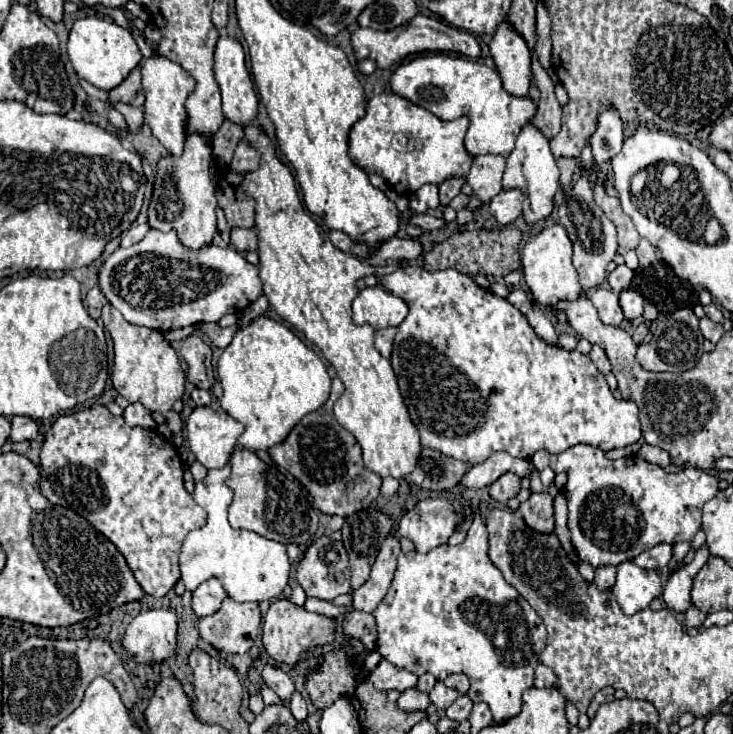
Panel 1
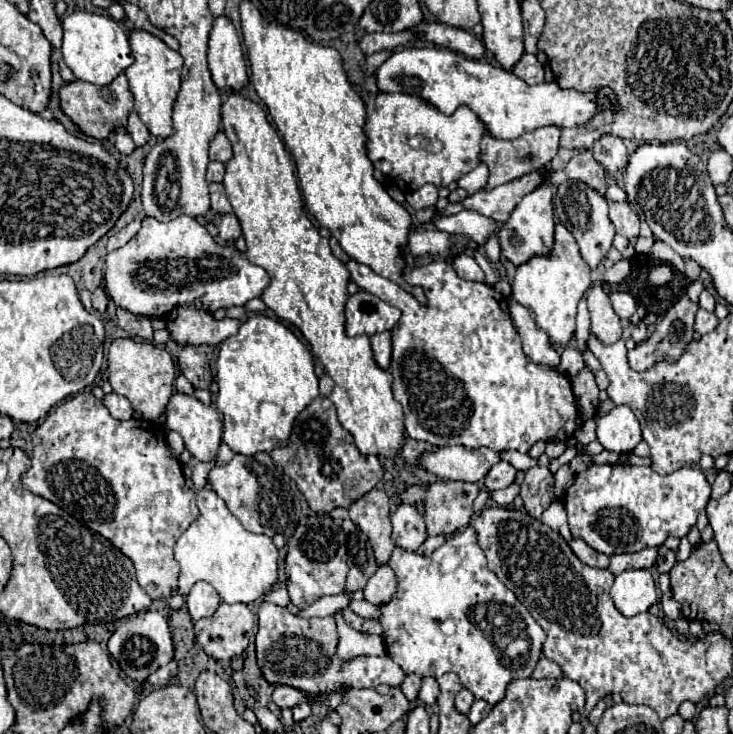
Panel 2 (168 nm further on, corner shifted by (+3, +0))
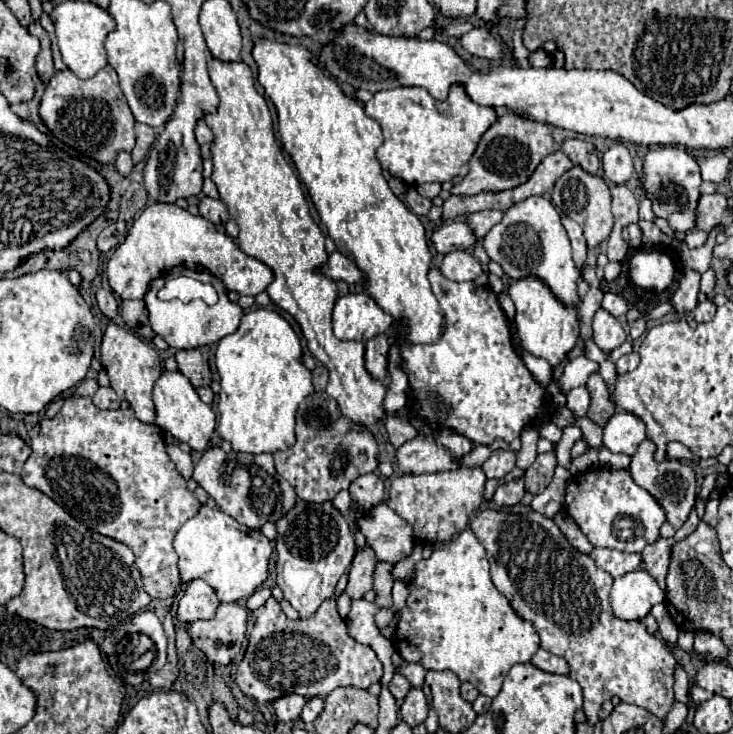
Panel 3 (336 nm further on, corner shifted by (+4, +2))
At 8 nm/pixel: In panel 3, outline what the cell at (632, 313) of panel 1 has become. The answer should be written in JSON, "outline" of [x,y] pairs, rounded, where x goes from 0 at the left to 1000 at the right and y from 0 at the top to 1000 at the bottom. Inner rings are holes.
{"outline":[[[827,398],[824,401],[824,409],[821,409],[821,420],[827,425],[832,425],[835,431],[849,431],[849,428],[854,428],[857,414],[854,414],[854,409],[849,403],[835,401],[835,398]]]}

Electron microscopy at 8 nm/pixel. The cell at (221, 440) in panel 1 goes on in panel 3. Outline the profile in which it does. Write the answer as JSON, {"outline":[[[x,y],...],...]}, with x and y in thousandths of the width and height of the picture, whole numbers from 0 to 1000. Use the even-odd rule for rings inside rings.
{"outline":[[[221,504],[218,515],[210,523],[207,531],[207,545],[210,545],[210,556],[213,556],[213,578],[232,589],[243,602],[254,602],[262,608],[262,613],[281,613],[289,597],[289,589],[295,583],[295,564],[292,559],[278,550],[265,526],[259,523],[259,518],[248,510],[248,507],[235,507],[235,504]]]}

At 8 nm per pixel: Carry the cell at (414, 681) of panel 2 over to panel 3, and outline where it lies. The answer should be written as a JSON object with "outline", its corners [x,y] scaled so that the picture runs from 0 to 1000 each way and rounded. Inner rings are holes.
{"outline":[[[538,918],[535,929],[529,932],[529,940],[532,940],[532,946],[535,946],[540,954],[548,954],[548,951],[557,946],[559,932],[557,932],[557,926],[554,926],[548,918]]]}

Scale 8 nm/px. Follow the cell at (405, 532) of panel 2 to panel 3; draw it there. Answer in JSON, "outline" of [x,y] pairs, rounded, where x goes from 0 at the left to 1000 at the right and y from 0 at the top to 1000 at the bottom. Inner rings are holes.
{"outline":[[[524,684],[494,695],[480,687],[472,698],[472,706],[486,714],[486,719],[499,730],[499,738],[513,752],[518,766],[540,768],[548,760],[562,755],[562,719],[540,698],[535,698]]]}

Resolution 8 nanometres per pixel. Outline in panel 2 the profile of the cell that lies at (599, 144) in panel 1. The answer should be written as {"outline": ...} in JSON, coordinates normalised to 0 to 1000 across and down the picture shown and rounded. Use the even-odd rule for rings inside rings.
{"outline":[[[823,183],[806,202],[809,215],[825,226],[825,232],[831,237],[847,232],[855,223],[855,202],[850,196],[847,188],[834,185],[834,183]]]}

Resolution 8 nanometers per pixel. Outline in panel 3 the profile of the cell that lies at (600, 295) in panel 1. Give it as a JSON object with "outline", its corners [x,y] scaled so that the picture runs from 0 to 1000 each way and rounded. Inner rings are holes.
{"outline":[[[821,420],[810,428],[808,447],[810,447],[810,466],[813,466],[813,471],[821,480],[827,480],[827,482],[854,466],[854,452],[846,444],[846,439],[835,428],[821,422]]]}

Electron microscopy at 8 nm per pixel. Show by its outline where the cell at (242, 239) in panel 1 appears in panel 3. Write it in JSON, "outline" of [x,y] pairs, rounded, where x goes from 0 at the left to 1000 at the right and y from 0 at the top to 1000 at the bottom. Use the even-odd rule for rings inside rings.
{"outline":[[[278,267],[273,272],[273,278],[270,278],[270,286],[273,286],[273,294],[278,294],[281,300],[286,300],[286,302],[292,302],[297,308],[308,305],[308,300],[314,297],[308,278],[303,272],[295,272],[295,270]]]}

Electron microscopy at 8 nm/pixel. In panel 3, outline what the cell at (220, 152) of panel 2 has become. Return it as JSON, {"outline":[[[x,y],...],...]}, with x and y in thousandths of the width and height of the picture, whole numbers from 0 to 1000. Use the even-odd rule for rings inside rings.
{"outline":[[[270,163],[265,180],[267,180],[267,191],[270,191],[270,196],[273,196],[273,210],[276,210],[276,215],[286,215],[286,196],[289,196],[289,188],[292,188],[289,177],[278,169],[278,163]]]}

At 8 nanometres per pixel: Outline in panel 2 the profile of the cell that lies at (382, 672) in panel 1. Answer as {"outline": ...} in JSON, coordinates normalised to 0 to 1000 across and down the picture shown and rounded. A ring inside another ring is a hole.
{"outline":[[[359,820],[353,828],[353,861],[348,866],[351,902],[364,929],[392,932],[416,946],[454,943],[468,929],[473,937],[512,937],[520,932],[547,935],[553,926],[550,913],[525,894],[490,894],[479,902],[465,902],[457,894],[460,853],[454,839],[411,842],[372,820]]]}

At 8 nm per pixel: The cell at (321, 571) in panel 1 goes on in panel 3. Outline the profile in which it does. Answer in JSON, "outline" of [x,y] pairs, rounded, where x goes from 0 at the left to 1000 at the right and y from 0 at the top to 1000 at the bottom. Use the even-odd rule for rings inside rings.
{"outline":[[[407,681],[398,698],[377,711],[377,725],[377,796],[409,842],[420,845],[442,817],[456,812],[464,785],[475,777],[486,755],[483,728],[453,684],[426,687],[415,681]]]}

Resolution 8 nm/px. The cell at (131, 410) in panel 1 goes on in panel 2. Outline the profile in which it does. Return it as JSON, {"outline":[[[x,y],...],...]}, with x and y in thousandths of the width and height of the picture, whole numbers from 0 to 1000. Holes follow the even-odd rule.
{"outline":[[[146,537],[141,550],[149,556],[151,567],[160,569],[160,572],[176,572],[181,569],[181,553],[179,548],[171,542],[171,540],[162,540],[162,537]]]}

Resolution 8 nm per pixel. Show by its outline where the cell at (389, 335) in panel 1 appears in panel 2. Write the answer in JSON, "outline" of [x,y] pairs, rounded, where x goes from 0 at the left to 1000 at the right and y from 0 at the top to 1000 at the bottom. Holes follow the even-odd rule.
{"outline":[[[533,452],[509,455],[506,458],[506,474],[509,474],[512,493],[520,501],[531,501],[531,493],[533,493]]]}

